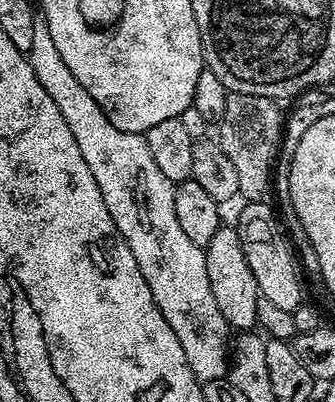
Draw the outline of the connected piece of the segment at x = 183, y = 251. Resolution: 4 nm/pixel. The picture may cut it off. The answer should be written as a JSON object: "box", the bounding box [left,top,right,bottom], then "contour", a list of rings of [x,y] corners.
{"box":[28,19,232,383],"contour":[[[40,19],[36,23],[28,56],[32,71],[36,71],[36,79],[40,79],[40,87],[44,87],[48,95],[52,95],[52,103],[60,107],[64,123],[68,123],[76,138],[80,155],[84,155],[84,163],[88,163],[92,179],[96,179],[96,187],[100,187],[100,195],[104,195],[104,207],[108,207],[112,223],[116,223],[124,243],[128,243],[136,258],[136,267],[140,267],[140,275],[144,275],[148,291],[152,291],[152,299],[156,299],[156,307],[160,307],[160,315],[164,315],[168,327],[172,327],[176,339],[180,339],[180,347],[184,347],[184,359],[188,359],[192,375],[200,383],[223,380],[230,368],[232,330],[224,315],[220,315],[220,307],[216,307],[216,299],[212,296],[205,248],[192,243],[192,239],[184,235],[184,230],[176,219],[175,182],[170,181],[168,175],[162,174],[160,167],[156,167],[143,134],[120,131],[120,127],[112,127],[112,123],[108,123],[108,115],[100,111],[100,103],[96,103],[96,99],[92,99],[88,91],[84,91],[76,75],[72,75],[72,70],[65,65],[64,59],[60,59],[60,51],[56,51],[56,43],[52,43],[52,35],[48,35],[48,23],[44,20]]]}

